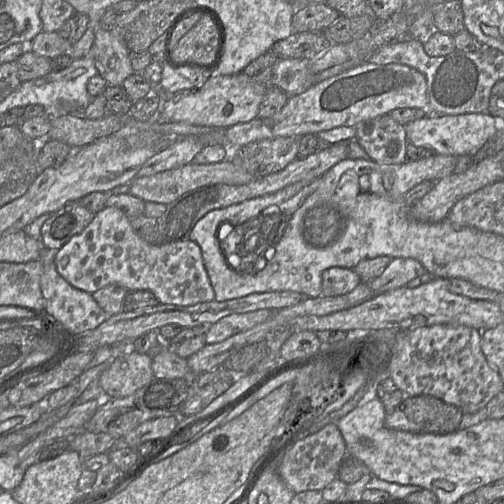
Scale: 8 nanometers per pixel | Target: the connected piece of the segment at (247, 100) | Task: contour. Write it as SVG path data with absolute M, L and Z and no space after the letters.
M244 73L235 75L214 74L200 87L169 94L160 113L160 121L185 122L209 128L228 128L250 122L258 116L258 109L268 87L252 80Z

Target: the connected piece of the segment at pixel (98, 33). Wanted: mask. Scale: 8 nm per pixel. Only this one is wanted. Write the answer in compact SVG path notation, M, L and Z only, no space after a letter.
M99 27L95 31L95 41L90 49L98 74L108 85L122 86L124 80L134 73L131 52L112 31Z

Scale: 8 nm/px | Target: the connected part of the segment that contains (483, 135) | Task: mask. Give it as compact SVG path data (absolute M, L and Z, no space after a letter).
M488 112L427 117L404 125L409 143L433 149L437 154L457 157L473 155L496 133L496 119Z

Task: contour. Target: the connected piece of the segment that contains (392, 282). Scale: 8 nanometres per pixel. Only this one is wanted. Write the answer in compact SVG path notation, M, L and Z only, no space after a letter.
M394 257L385 270L369 284L373 295L404 287L412 279L426 273L424 266L413 258Z

